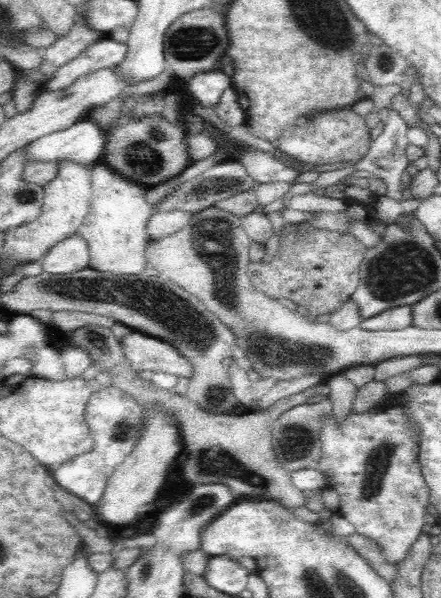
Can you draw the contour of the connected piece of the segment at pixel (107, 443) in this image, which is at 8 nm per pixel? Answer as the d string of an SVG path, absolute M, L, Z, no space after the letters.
M103 387L101 391L93 392L86 406L86 418L93 434L92 449L61 463L52 473L54 482L65 491L78 496L91 505L98 504L103 497L106 484L112 473L134 449L135 443L144 429L142 424L142 406L132 396L120 392L116 388Z

